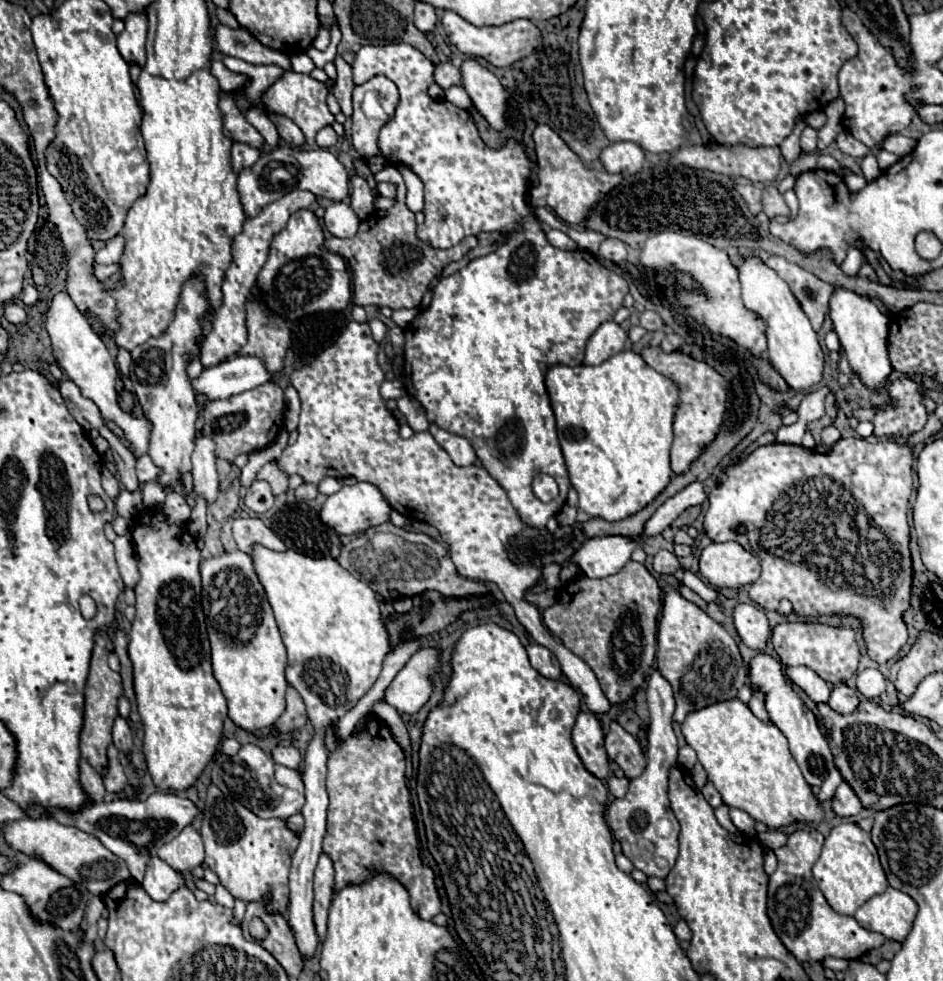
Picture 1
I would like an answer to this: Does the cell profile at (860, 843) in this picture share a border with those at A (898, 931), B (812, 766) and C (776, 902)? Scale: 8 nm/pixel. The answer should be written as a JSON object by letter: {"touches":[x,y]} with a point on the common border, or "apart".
{"A":{"touches":[869,898]},"B":"apart","C":{"touches":[820,888]}}

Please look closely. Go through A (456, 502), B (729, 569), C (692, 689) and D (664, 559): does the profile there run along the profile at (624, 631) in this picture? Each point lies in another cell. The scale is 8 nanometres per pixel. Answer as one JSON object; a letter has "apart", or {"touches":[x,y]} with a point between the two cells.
{"A":{"touches":[576,656]},"B":"apart","C":{"touches":[657,630]},"D":{"touches":[652,571]}}

